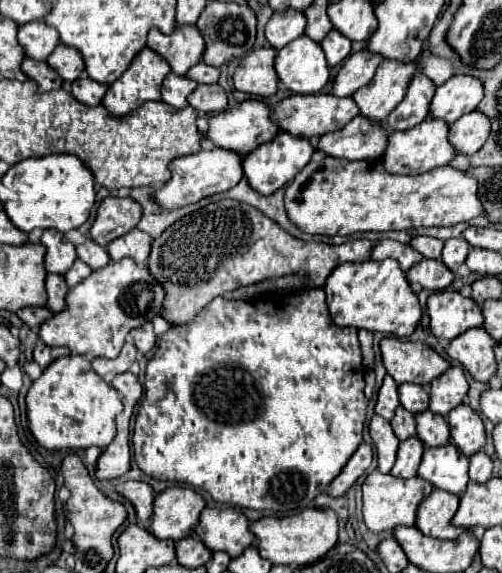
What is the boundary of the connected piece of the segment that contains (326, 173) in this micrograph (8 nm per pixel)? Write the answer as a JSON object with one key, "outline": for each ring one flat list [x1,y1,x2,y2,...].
{"outline":[[324,157,322,161,310,161,298,177,286,187,284,207,288,219,308,235,352,235,358,231,402,231,416,227,448,227,460,221,470,221,482,213,482,203,478,201,478,183,466,177,464,171,452,169,450,165,438,167,420,177,390,177,382,169,382,161,346,161,336,157]]}

